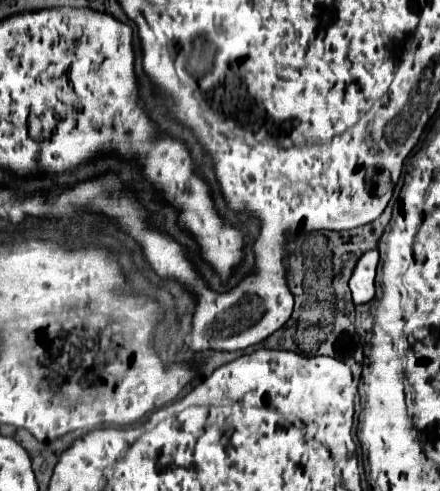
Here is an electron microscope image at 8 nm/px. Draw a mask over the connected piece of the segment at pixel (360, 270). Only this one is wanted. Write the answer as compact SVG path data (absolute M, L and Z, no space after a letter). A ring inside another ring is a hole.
M369 250L359 258L359 262L353 270L353 276L349 280L349 288L353 292L353 302L355 304L365 304L365 302L373 300L377 260L379 260L377 250Z

